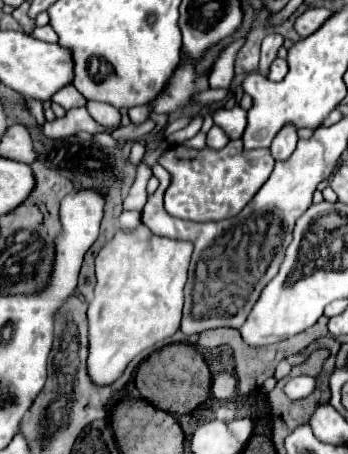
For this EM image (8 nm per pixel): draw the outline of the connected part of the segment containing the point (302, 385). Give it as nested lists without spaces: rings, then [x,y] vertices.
[[[295,376],[295,378],[289,378],[287,384],[283,386],[283,392],[289,398],[293,398],[293,400],[307,398],[313,390],[315,390],[315,380],[311,376]]]

